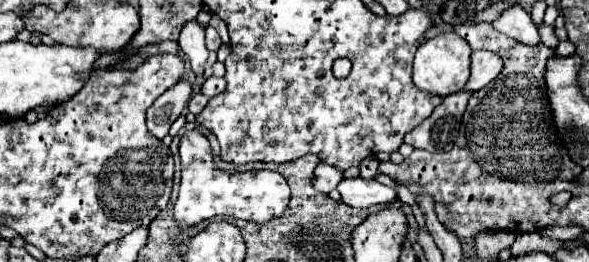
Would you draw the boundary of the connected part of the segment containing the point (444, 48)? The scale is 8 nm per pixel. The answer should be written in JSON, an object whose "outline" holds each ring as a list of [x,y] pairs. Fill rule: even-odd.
{"outline":[[[454,31],[426,39],[418,47],[416,57],[414,57],[414,71],[412,71],[414,85],[420,91],[440,95],[440,97],[460,91],[470,77],[470,53],[472,53],[470,45],[464,39],[460,39]]]}

